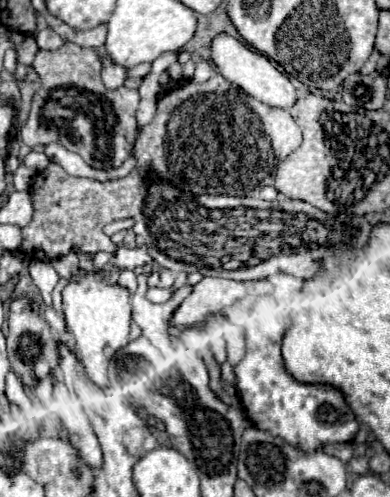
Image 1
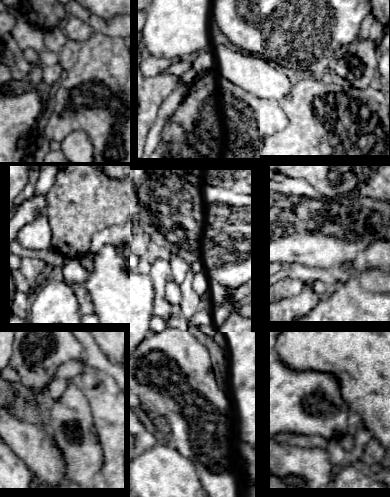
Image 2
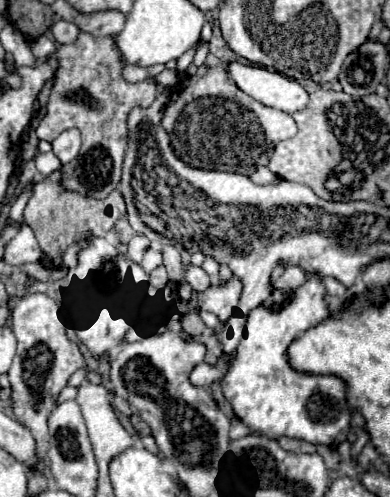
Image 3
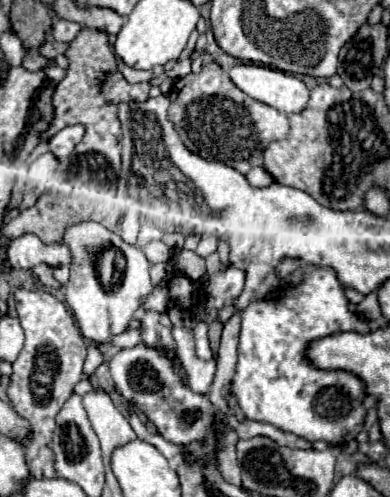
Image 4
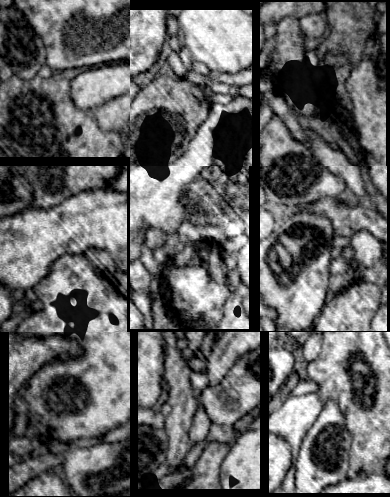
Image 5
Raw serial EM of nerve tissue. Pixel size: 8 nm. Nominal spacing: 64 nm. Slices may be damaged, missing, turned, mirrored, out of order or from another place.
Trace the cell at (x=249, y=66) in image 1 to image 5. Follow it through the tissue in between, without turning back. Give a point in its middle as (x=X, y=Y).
(x=96, y=85)

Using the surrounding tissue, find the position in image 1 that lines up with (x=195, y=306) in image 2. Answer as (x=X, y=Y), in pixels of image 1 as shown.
(x=183, y=309)

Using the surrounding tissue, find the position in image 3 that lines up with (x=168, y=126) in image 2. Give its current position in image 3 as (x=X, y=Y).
(x=144, y=136)

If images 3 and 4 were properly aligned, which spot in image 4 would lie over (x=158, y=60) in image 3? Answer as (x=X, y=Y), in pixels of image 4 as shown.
(x=154, y=64)

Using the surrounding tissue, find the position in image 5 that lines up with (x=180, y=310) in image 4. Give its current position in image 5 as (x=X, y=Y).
(x=201, y=307)

